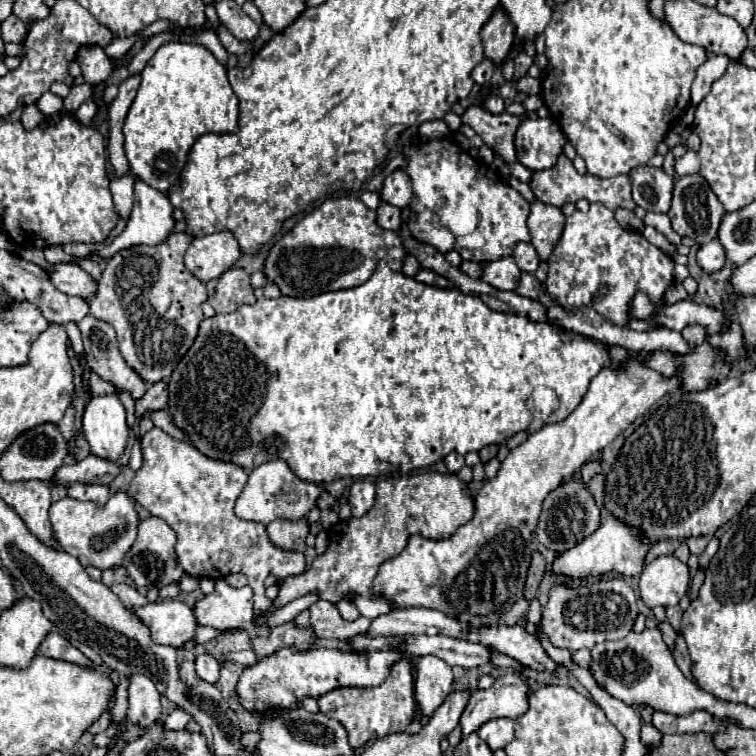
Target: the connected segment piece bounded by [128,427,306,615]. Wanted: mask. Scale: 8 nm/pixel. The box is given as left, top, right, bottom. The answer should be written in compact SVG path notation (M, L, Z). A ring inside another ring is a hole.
M158 427L142 437L142 455L144 463L136 471L128 493L148 509L150 515L164 519L176 531L176 557L182 569L198 579L222 579L242 573L253 589L254 613L259 615L268 610L272 600L265 595L264 579L268 575L284 579L302 573L306 563L302 553L286 551L270 543L266 525L234 515L234 503L242 487L246 487L246 469L230 461L210 459L194 445L172 439Z

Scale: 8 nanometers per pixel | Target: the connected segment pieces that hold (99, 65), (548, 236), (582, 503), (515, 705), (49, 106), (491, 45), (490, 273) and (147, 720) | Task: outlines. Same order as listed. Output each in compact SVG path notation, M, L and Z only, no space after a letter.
M86 45L78 51L76 61L82 67L82 75L88 83L102 83L112 73L112 59L98 45Z
M538 199L530 203L530 215L528 215L528 229L532 235L532 245L536 247L540 259L548 259L554 245L558 243L562 235L562 227L566 223L566 217L560 207L546 205Z
M574 473L574 479L566 481L564 485L560 485L554 491L550 491L542 505L542 515L538 521L536 535L542 545L546 545L548 549L552 549L556 553L564 553L564 551L572 549L576 543L580 543L584 537L588 537L600 525L600 509L596 507L590 491L576 477L578 475Z
M518 673L498 677L490 689L476 689L460 717L462 737L498 717L516 719L528 709L528 685Z
M50 91L44 93L36 102L38 108L45 117L59 113L63 108L63 99L54 95Z
M500 7L490 17L490 21L482 27L480 37L482 37L486 59L490 59L494 65L500 65L508 57L514 45L514 27Z
M502 257L496 261L486 263L482 279L502 291L514 291L518 287L518 279L520 279L520 269L514 263L512 257Z
M130 675L128 685L128 721L140 727L154 723L160 717L160 693L146 675Z

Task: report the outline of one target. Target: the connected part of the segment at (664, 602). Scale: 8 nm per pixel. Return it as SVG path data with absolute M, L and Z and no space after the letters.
M674 555L656 557L640 575L642 601L646 607L674 607L686 595L690 585L688 565Z

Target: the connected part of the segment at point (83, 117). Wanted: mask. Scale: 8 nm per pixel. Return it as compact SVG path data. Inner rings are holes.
M86 101L86 103L82 103L80 105L80 109L76 111L76 119L78 121L82 121L84 125L88 125L90 121L92 121L92 117L94 117L94 113L96 113L96 105L94 105L94 101Z

